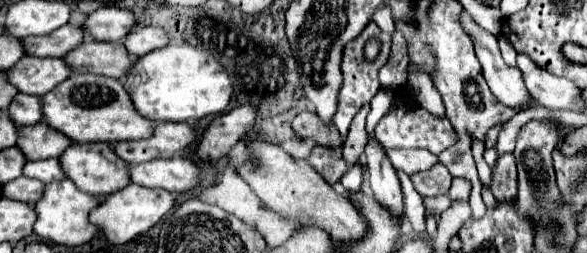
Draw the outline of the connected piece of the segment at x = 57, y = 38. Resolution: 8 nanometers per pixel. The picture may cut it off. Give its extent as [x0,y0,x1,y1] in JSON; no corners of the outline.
[24,23,86,57]

